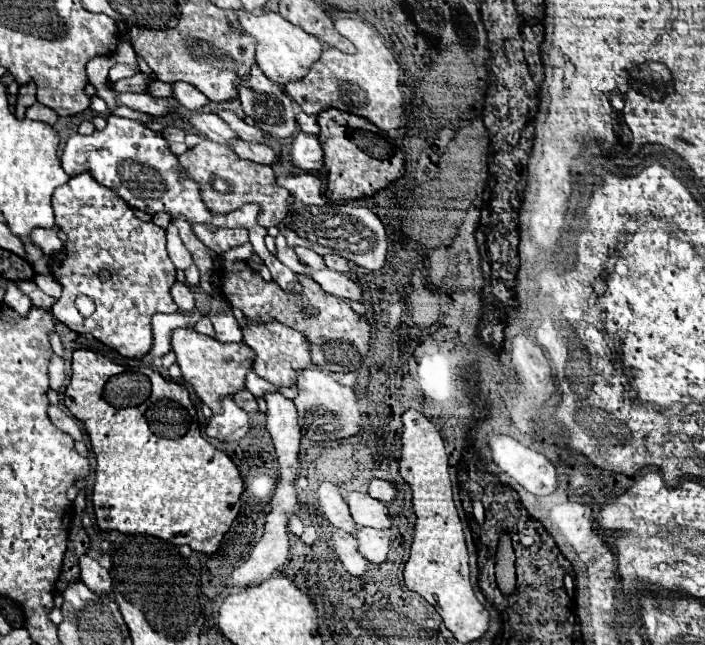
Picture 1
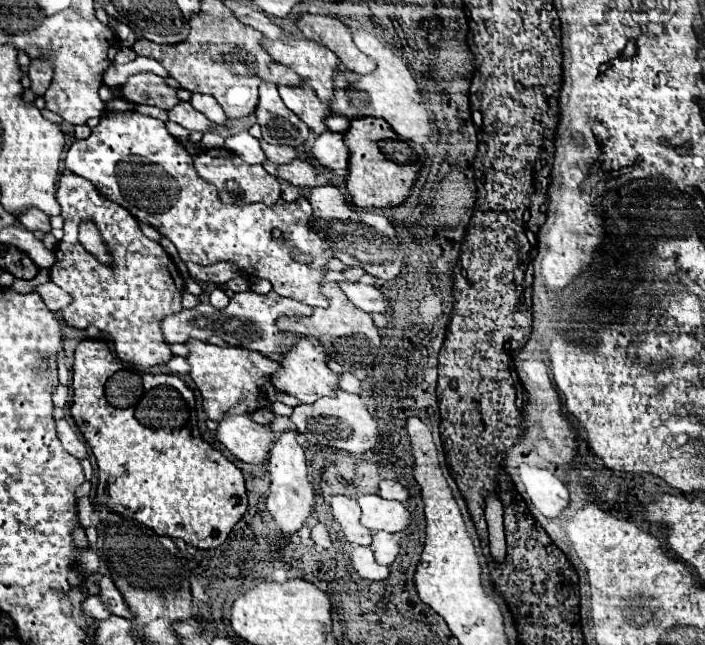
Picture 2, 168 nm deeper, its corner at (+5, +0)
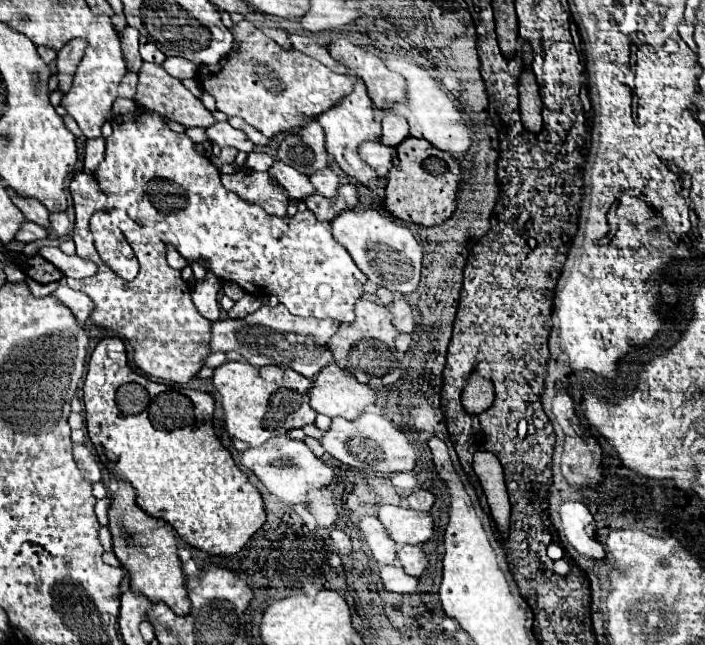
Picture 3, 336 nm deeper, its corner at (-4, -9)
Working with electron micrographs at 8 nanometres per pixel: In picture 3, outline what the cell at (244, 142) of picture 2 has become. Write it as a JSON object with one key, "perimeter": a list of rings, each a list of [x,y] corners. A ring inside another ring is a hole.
{"perimeter":[[[283,161],[273,163],[273,167],[269,169],[269,175],[289,193],[291,199],[295,201],[305,201],[307,197],[315,195],[317,189],[313,187],[313,183],[309,181],[307,175],[301,175],[297,169],[283,165]]]}

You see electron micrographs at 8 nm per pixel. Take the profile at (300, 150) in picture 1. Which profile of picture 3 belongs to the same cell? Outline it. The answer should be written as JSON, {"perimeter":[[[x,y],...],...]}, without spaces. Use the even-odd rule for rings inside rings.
{"perimeter":[[[363,143],[359,155],[363,157],[365,163],[369,163],[379,173],[379,177],[385,179],[389,173],[389,165],[393,165],[393,157],[397,155],[397,149],[381,143]]]}

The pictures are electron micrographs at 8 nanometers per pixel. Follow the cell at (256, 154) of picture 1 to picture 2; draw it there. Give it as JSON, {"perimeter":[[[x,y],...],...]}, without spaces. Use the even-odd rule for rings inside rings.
{"perimeter":[[[300,158],[290,160],[288,164],[274,164],[266,160],[264,168],[272,172],[272,176],[278,176],[282,180],[288,180],[294,186],[314,186],[316,184],[316,172],[310,162],[304,162]]]}

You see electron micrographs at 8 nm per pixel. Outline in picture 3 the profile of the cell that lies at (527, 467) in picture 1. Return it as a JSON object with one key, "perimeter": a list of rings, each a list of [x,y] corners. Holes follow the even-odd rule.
{"perimeter":[[[567,501],[561,505],[559,513],[561,513],[565,537],[577,549],[577,553],[595,561],[603,561],[605,549],[597,541],[597,525],[589,509],[583,503]]]}

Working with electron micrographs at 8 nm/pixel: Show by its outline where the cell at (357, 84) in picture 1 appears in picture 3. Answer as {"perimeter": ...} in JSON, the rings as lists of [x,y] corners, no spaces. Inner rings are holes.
{"perimeter":[[[401,57],[401,63],[395,59],[387,59],[387,65],[393,71],[401,71],[401,75],[407,79],[407,95],[409,95],[409,101],[393,105],[391,113],[399,113],[399,115],[407,117],[413,137],[425,139],[441,151],[467,153],[473,145],[473,131],[471,131],[471,123],[467,123],[459,103],[439,87],[439,83],[429,75],[427,69],[423,69],[415,63],[409,63],[403,57]]]}

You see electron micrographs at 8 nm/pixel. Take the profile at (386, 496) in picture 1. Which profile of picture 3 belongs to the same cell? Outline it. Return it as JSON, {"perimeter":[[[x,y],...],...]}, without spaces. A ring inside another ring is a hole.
{"perimeter":[[[419,489],[419,491],[411,493],[411,495],[407,495],[407,503],[409,503],[409,507],[413,507],[417,511],[429,511],[433,507],[433,503],[435,503],[435,495],[431,491]]]}

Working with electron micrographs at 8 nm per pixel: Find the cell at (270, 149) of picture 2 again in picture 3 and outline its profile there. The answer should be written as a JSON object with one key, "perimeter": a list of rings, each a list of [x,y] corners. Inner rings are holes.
{"perimeter":[[[323,169],[323,171],[315,173],[315,175],[311,175],[309,179],[319,189],[321,195],[325,195],[329,199],[335,199],[337,197],[337,191],[341,187],[341,179],[331,169]]]}

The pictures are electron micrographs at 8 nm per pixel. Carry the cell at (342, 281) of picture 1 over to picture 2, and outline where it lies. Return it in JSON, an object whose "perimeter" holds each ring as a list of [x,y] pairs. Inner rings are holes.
{"perimeter":[[[338,282],[342,292],[352,300],[354,306],[358,306],[364,312],[380,312],[384,314],[388,310],[388,302],[382,296],[382,292],[370,284],[362,282]]]}

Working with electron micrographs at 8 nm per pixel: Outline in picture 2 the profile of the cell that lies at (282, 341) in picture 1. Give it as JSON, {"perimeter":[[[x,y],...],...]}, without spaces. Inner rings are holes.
{"perimeter":[[[300,336],[290,350],[280,354],[278,364],[280,364],[280,368],[272,374],[272,384],[278,390],[298,398],[304,404],[312,404],[312,402],[316,402],[322,396],[334,396],[334,390],[338,388],[338,374],[334,374],[326,366],[324,348],[322,348],[322,344],[316,338]]]}

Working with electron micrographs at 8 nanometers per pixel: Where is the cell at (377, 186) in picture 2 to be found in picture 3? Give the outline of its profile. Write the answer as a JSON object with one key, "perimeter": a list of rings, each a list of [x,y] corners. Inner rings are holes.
{"perimeter":[[[415,137],[405,139],[397,145],[397,157],[393,159],[393,167],[389,171],[389,183],[385,187],[385,207],[391,215],[407,223],[419,225],[441,225],[447,221],[457,209],[457,193],[459,193],[461,177],[459,177],[459,161],[445,151],[429,145],[429,141],[421,141]],[[429,157],[439,157],[445,161],[447,169],[441,175],[431,175],[423,169],[423,161]]]}

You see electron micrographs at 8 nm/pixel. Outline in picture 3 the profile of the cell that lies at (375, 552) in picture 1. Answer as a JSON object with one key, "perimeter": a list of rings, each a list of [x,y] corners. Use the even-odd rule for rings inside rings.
{"perimeter":[[[403,545],[397,551],[397,559],[403,565],[403,569],[413,577],[421,577],[423,571],[427,569],[427,565],[429,565],[429,559],[423,553],[423,549],[421,547],[413,547],[413,545]]]}

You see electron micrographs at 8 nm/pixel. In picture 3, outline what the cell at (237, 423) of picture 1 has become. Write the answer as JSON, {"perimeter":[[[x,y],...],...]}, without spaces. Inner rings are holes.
{"perimeter":[[[273,437],[265,445],[247,449],[241,453],[241,463],[251,469],[259,481],[285,505],[297,507],[297,505],[307,505],[307,493],[311,489],[323,489],[333,483],[335,471],[321,459],[317,459],[311,449],[303,441],[295,441],[291,437]]]}

